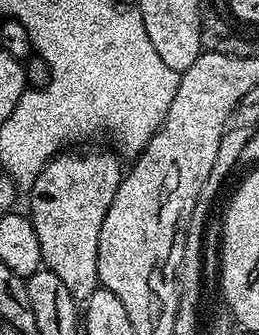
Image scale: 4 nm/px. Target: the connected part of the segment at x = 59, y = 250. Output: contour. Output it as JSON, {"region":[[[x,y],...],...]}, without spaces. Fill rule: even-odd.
{"region":[[[61,151],[51,158],[44,165],[44,169],[38,175],[38,179],[32,185],[28,205],[30,216],[32,218],[32,226],[38,235],[38,247],[40,248],[40,259],[43,268],[54,271],[54,275],[58,275],[58,279],[62,279],[66,291],[70,291],[70,295],[77,303],[87,302],[90,295],[94,295],[94,291],[101,288],[100,280],[98,279],[98,235],[102,235],[102,219],[106,219],[106,211],[110,211],[110,203],[114,203],[114,195],[120,186],[120,178],[122,176],[122,168],[120,169],[121,158],[115,152],[109,153],[72,153],[76,151]]]}

